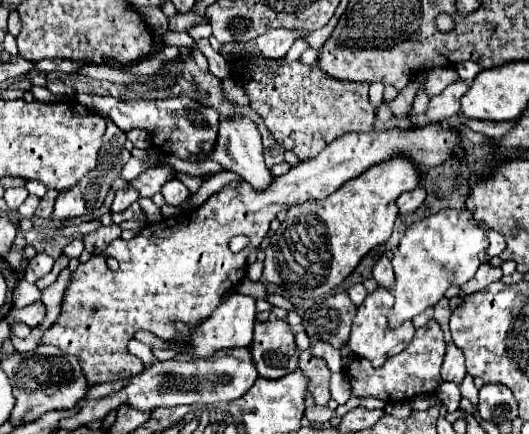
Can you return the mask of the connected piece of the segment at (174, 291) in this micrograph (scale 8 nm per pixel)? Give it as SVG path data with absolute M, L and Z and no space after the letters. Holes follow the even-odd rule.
M427 124L427 126L395 126L391 130L373 130L367 134L345 134L337 138L335 142L327 144L319 156L311 160L303 160L299 166L291 168L287 174L273 178L273 184L265 192L255 192L247 182L241 182L237 188L225 186L217 194L213 194L203 206L173 218L163 218L161 222L145 226L137 236L129 242L117 238L109 244L105 254L93 256L89 262L79 264L69 288L65 290L63 298L63 312L59 320L43 334L41 344L53 344L61 348L65 354L73 354L79 358L79 364L83 366L83 372L87 374L87 380L91 384L103 384L113 380L127 380L143 370L143 362L127 352L127 342L133 338L137 330L147 330L159 338L177 338L177 330L173 322L187 322L195 326L203 318L207 318L219 304L225 292L233 290L247 272L247 256L251 250L255 250L265 234L269 232L269 222L279 214L279 210L287 210L295 204L303 204L309 198L327 198L337 188L341 188L347 180L363 174L367 166L375 166L379 162L387 162L389 158L405 156L419 164L421 168L431 168L443 164L449 156L455 154L455 148L459 146L459 138L455 130ZM237 234L249 236L249 246L241 252L233 254L229 250L229 240ZM107 258L115 258L119 262L117 270L111 270L107 266Z

